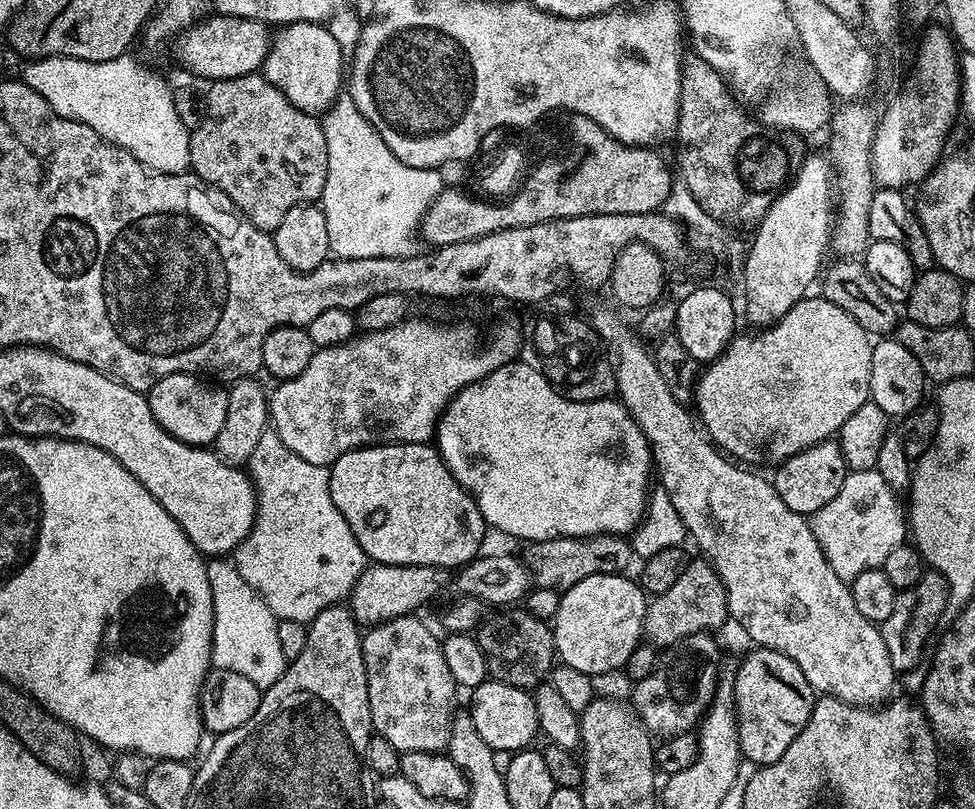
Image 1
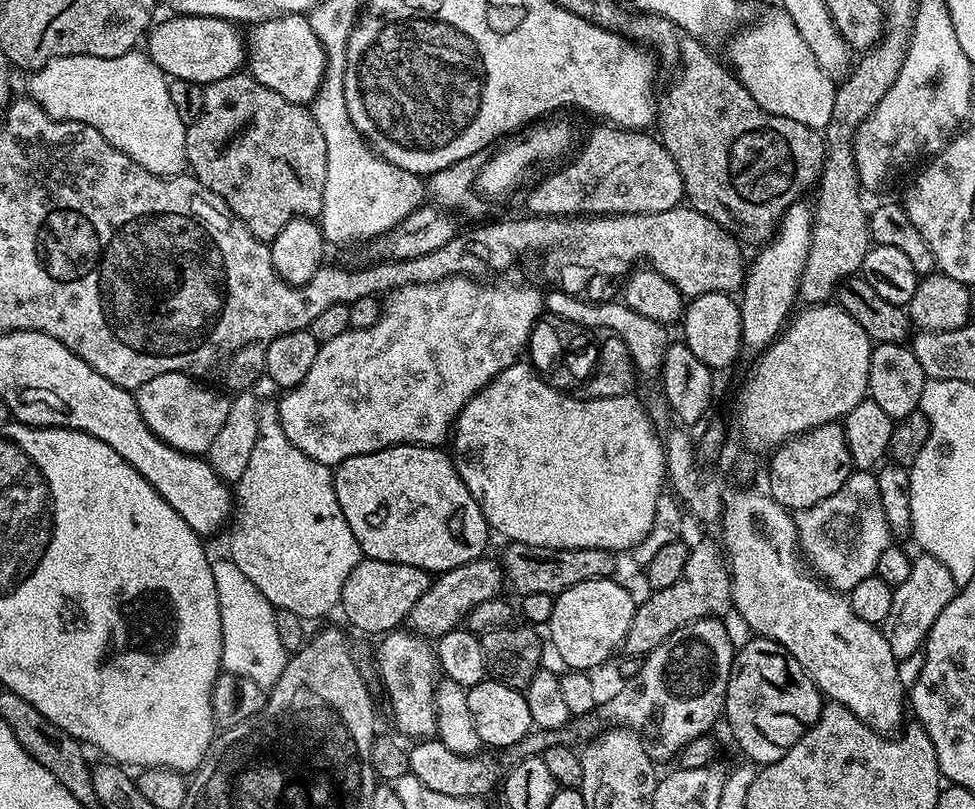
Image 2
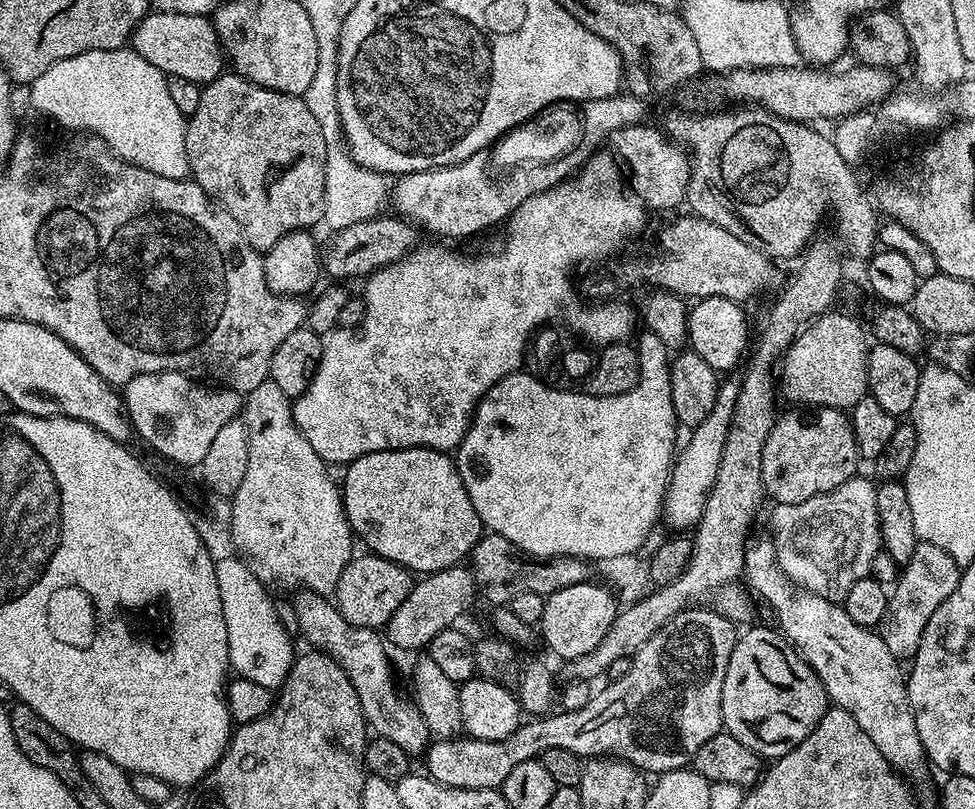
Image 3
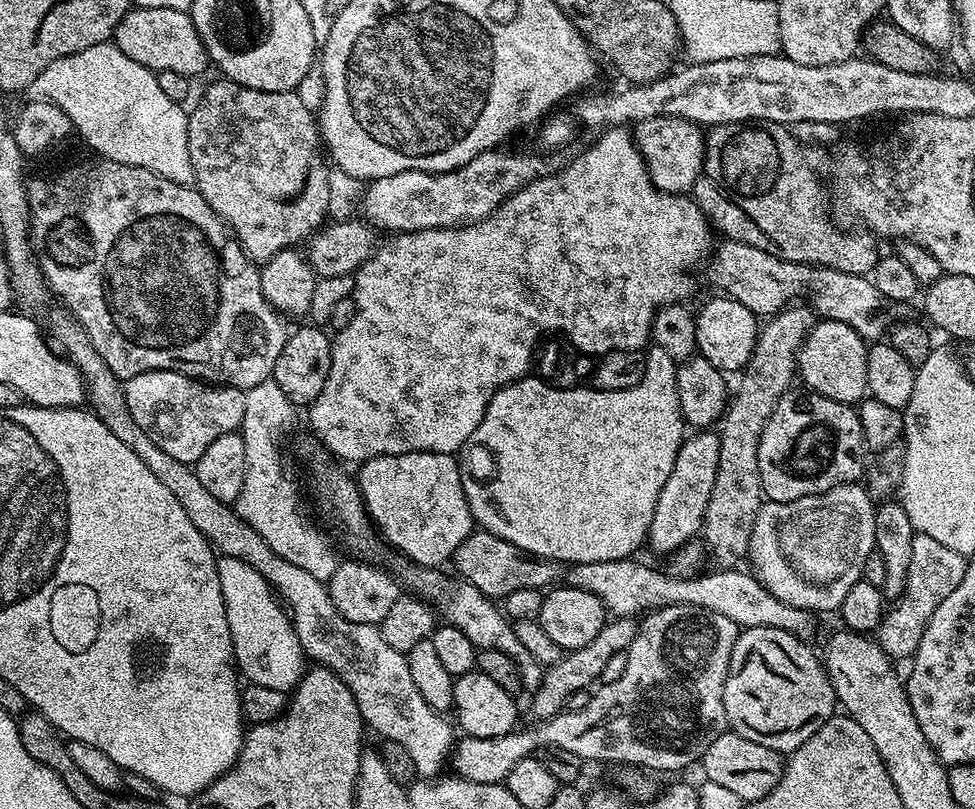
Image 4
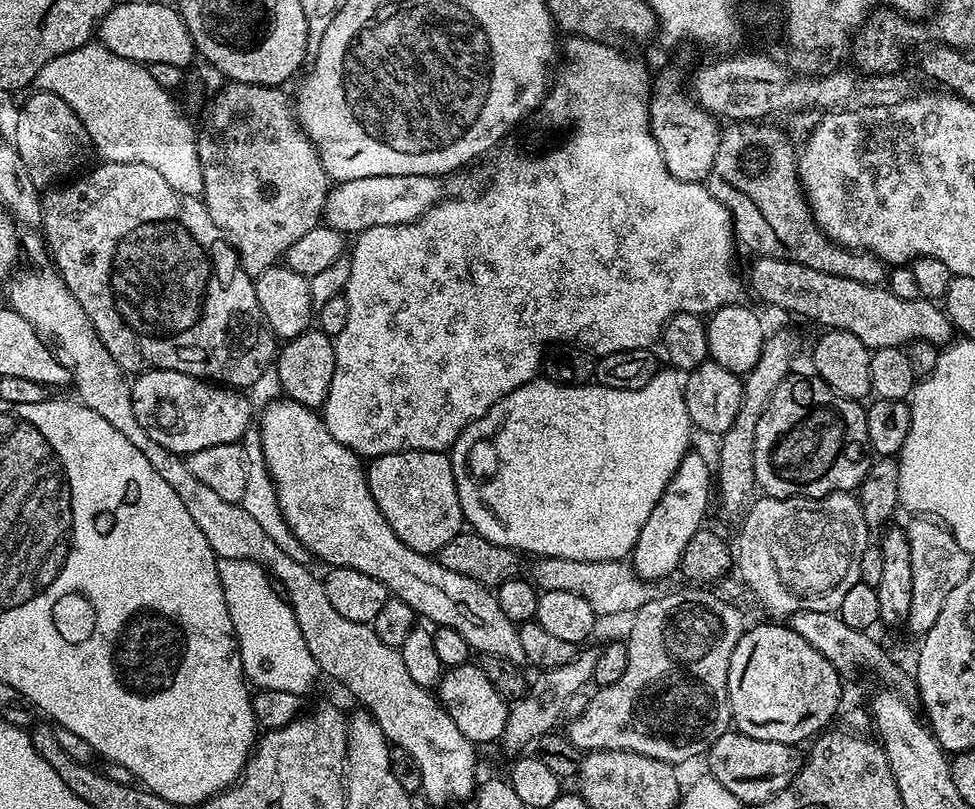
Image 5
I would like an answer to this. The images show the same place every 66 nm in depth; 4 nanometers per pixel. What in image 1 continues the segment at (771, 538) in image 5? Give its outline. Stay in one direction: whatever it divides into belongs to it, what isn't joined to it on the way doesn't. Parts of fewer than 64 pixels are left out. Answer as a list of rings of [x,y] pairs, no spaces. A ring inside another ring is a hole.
[[[862,470],[861,472],[849,472],[842,482],[842,490],[822,506],[822,510],[812,513],[810,523],[814,538],[818,540],[818,546],[822,554],[826,556],[826,562],[830,562],[830,570],[838,574],[846,582],[851,582],[862,574],[862,570],[879,568],[886,562],[890,550],[894,546],[905,543],[906,540],[906,508],[899,504],[897,493],[890,486],[886,486],[886,478],[875,470]]]

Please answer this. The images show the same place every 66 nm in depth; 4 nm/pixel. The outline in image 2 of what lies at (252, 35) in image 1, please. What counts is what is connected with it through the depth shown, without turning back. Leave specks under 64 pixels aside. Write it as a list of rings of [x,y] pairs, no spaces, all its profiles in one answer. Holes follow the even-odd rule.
[[[169,15],[169,20],[164,20],[155,25],[146,36],[146,55],[158,65],[164,75],[176,80],[184,79],[207,86],[218,82],[222,78],[230,78],[237,75],[246,64],[246,36],[239,32],[237,25],[230,20],[224,20],[221,16],[182,16]]]

